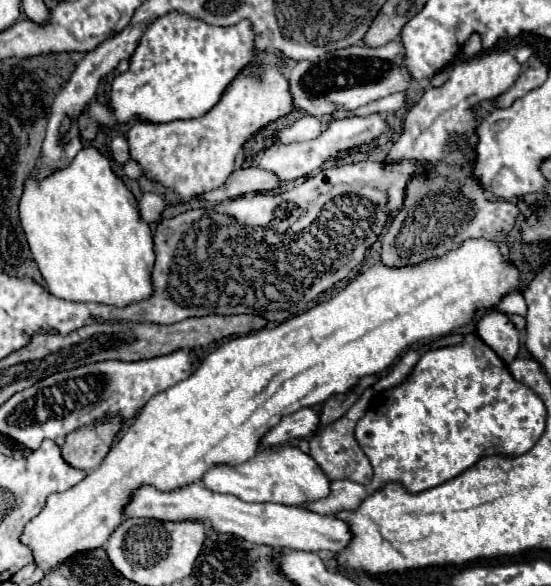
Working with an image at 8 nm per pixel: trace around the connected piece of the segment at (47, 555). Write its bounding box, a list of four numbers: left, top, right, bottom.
[20,238,520,570]

